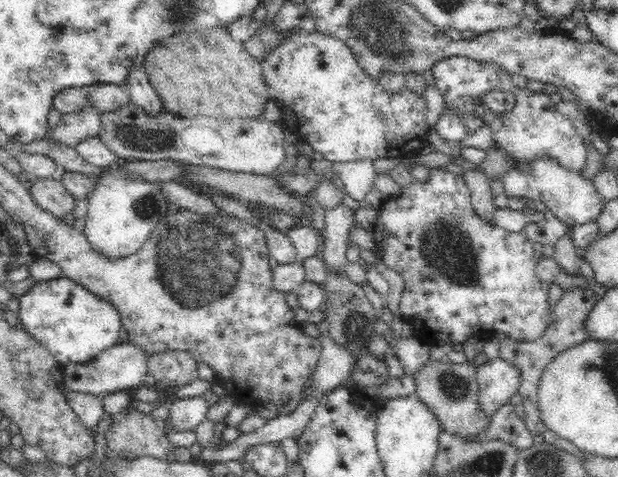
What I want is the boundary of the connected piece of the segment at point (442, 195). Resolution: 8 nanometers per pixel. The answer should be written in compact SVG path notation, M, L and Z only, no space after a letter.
M433 168L425 182L415 180L411 186L403 188L402 194L397 198L384 201L379 211L377 211L377 222L371 229L374 248L382 254L381 259L385 266L398 272L405 280L405 290L399 303L401 316L413 326L415 331L419 330L423 334L423 338L419 338L421 342L429 341L433 334L445 334L447 336L451 333L451 338L449 338L451 343L463 343L471 334L477 334L478 329L490 330L495 334L504 333L507 337L516 341L535 340L535 338L541 336L541 331L548 323L550 314L549 305L547 305L547 292L552 283L541 280L535 272L535 263L542 257L542 244L527 238L522 232L510 233L504 228L483 222L473 209L470 194L471 192L461 175Z

